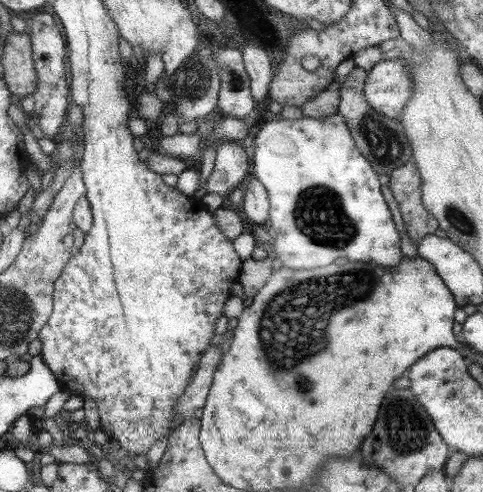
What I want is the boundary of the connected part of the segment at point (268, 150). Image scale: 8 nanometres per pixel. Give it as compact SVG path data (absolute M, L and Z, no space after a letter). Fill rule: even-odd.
M336 112L323 118L304 117L301 120L280 119L277 122L268 122L260 126L260 130L255 135L254 147L254 176L267 188L270 195L270 216L267 227L272 227L276 231L276 238L272 250L275 258L278 258L286 268L294 270L312 270L320 266L332 264L336 258L348 258L354 262L370 262L384 267L396 267L402 261L400 254L400 236L394 228L394 220L390 214L390 208L382 196L380 182L378 182L378 171L372 167L371 161L356 146L355 139L352 138L351 130L347 127L347 122Z

